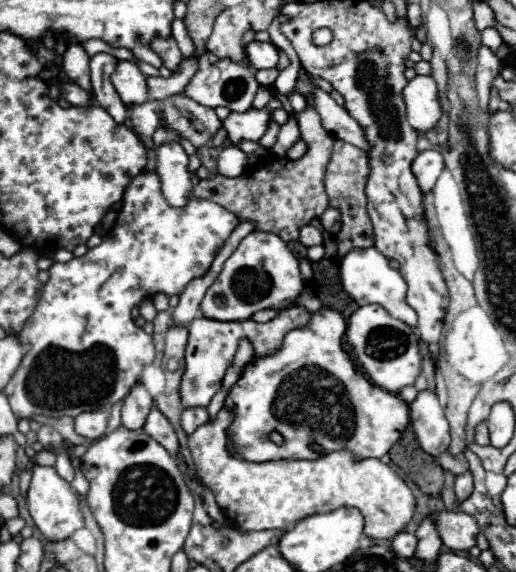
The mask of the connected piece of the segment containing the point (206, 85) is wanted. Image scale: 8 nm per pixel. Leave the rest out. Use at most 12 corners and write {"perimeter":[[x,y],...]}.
{"perimeter":[[220,59],[184,93],[206,107],[248,111],[258,81],[248,63]]}

